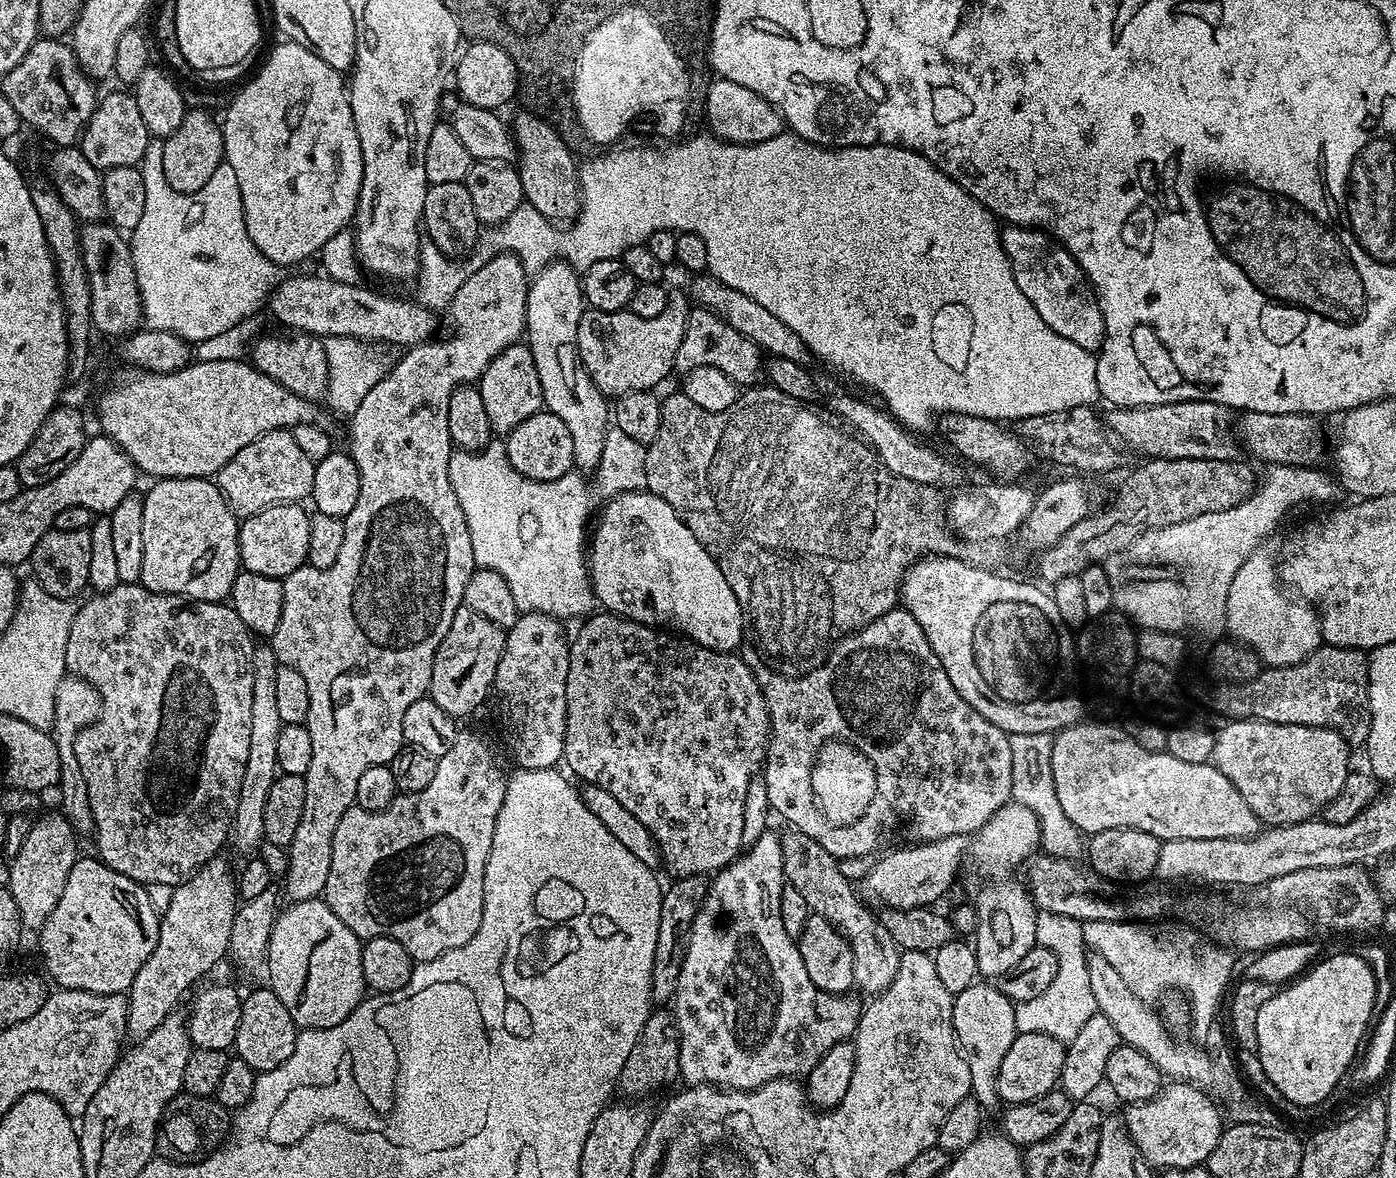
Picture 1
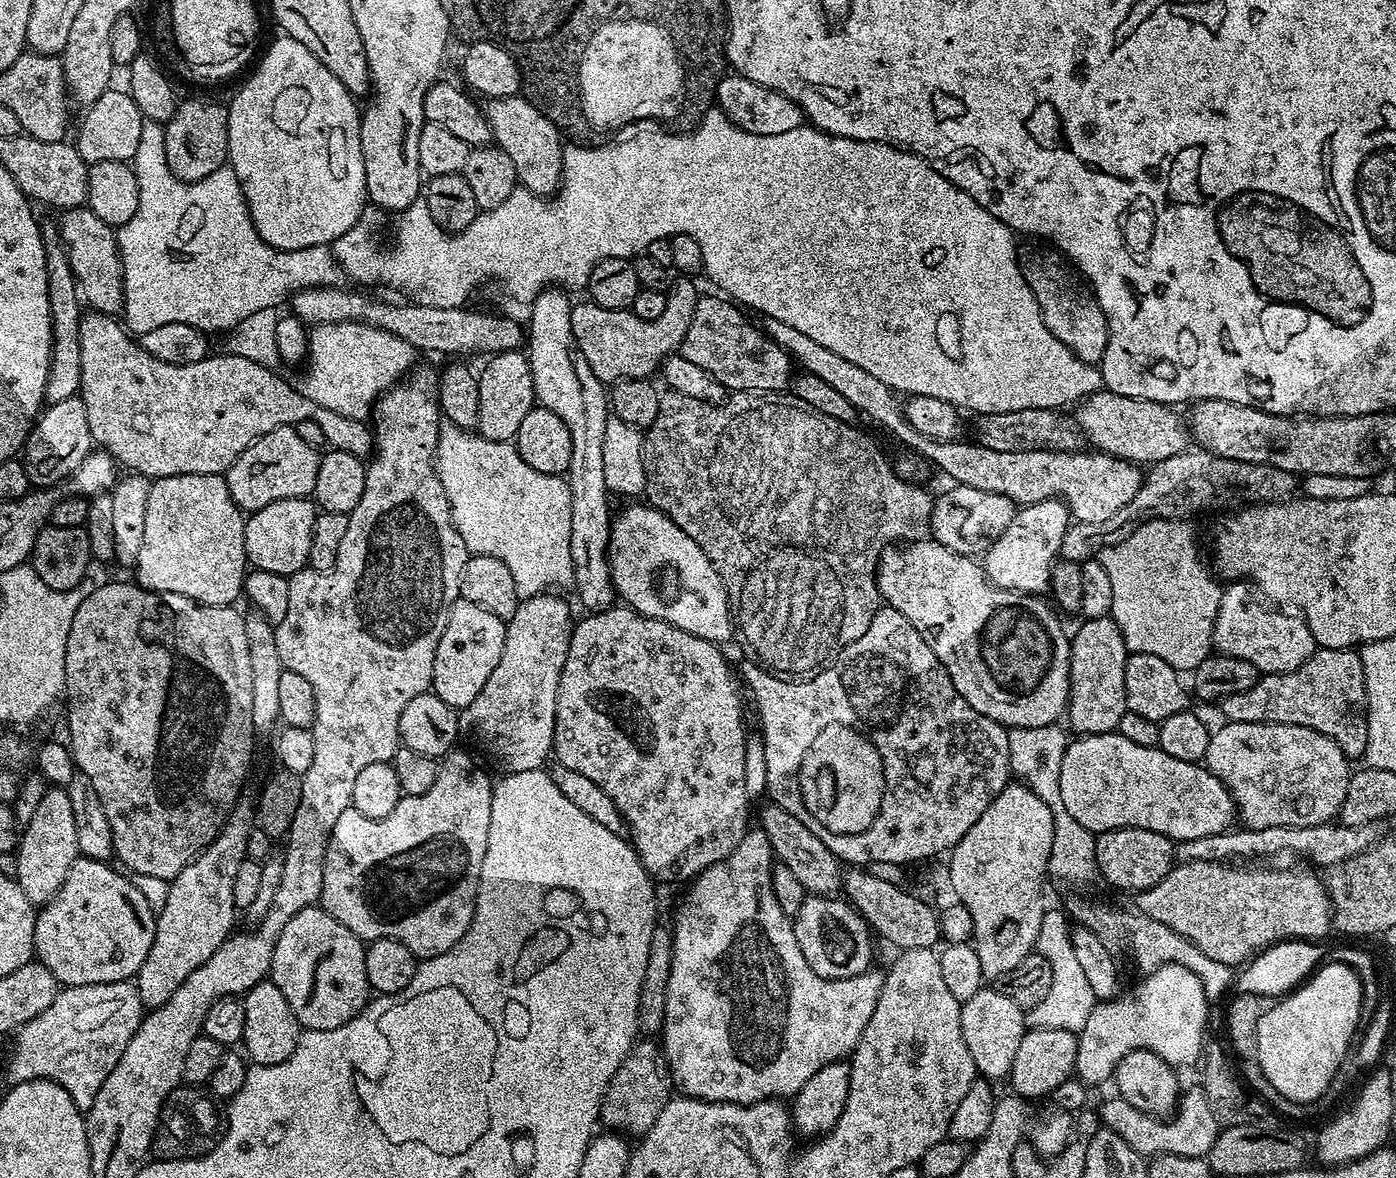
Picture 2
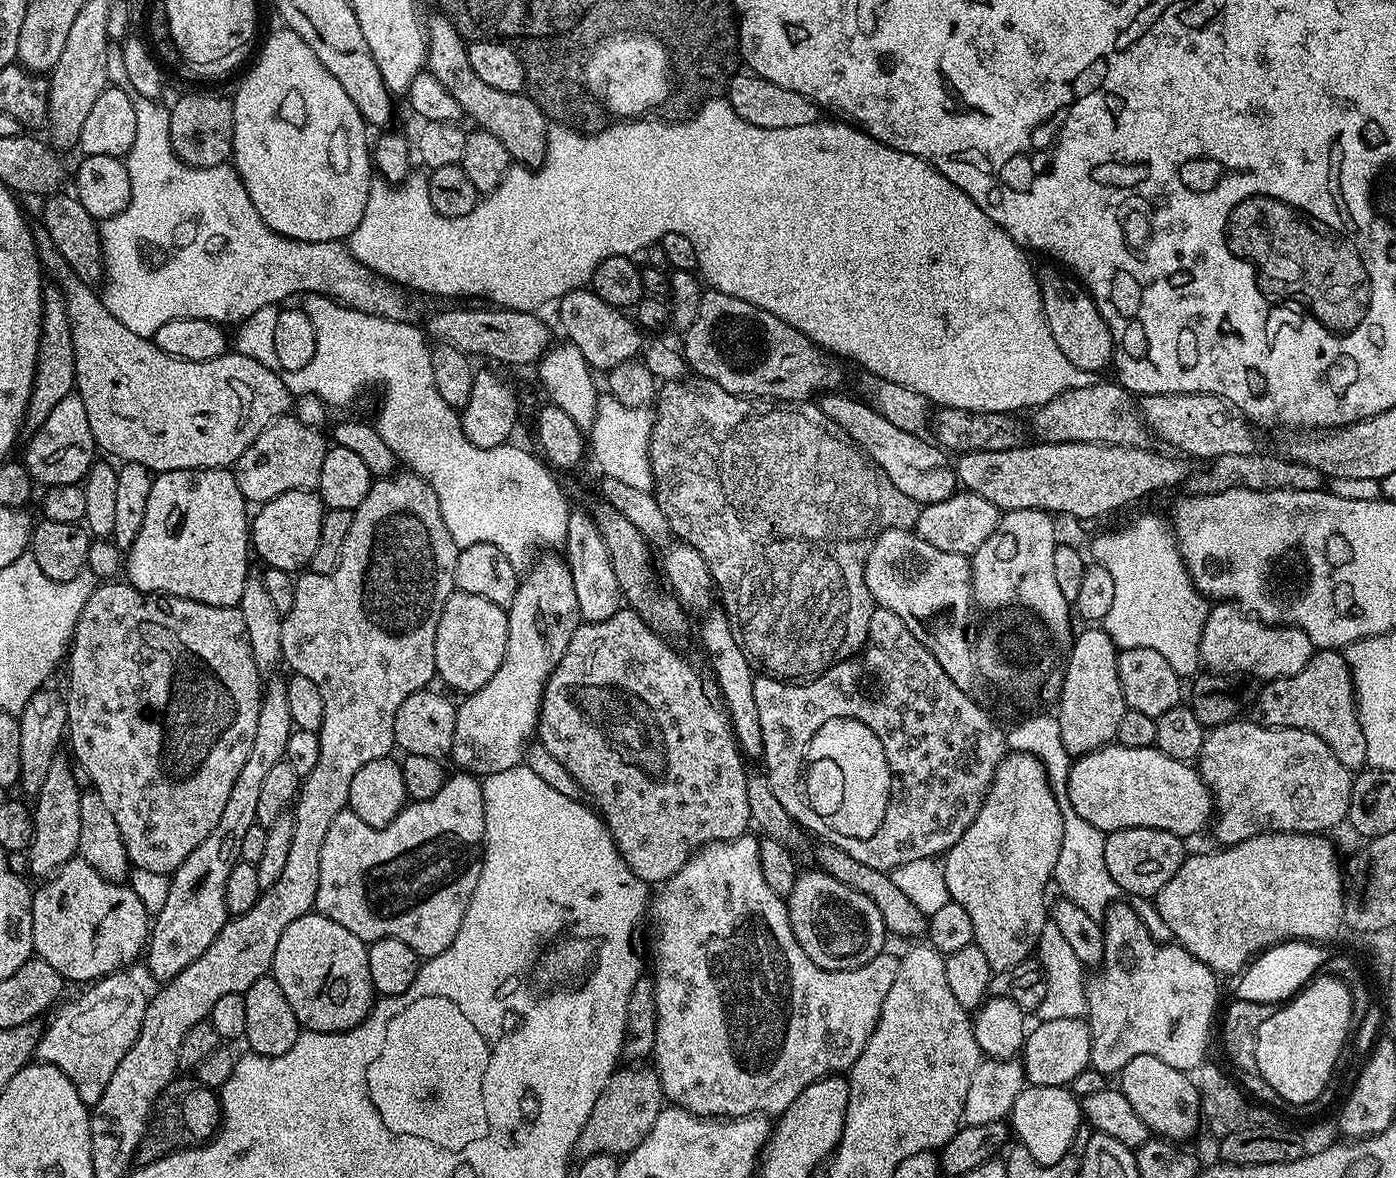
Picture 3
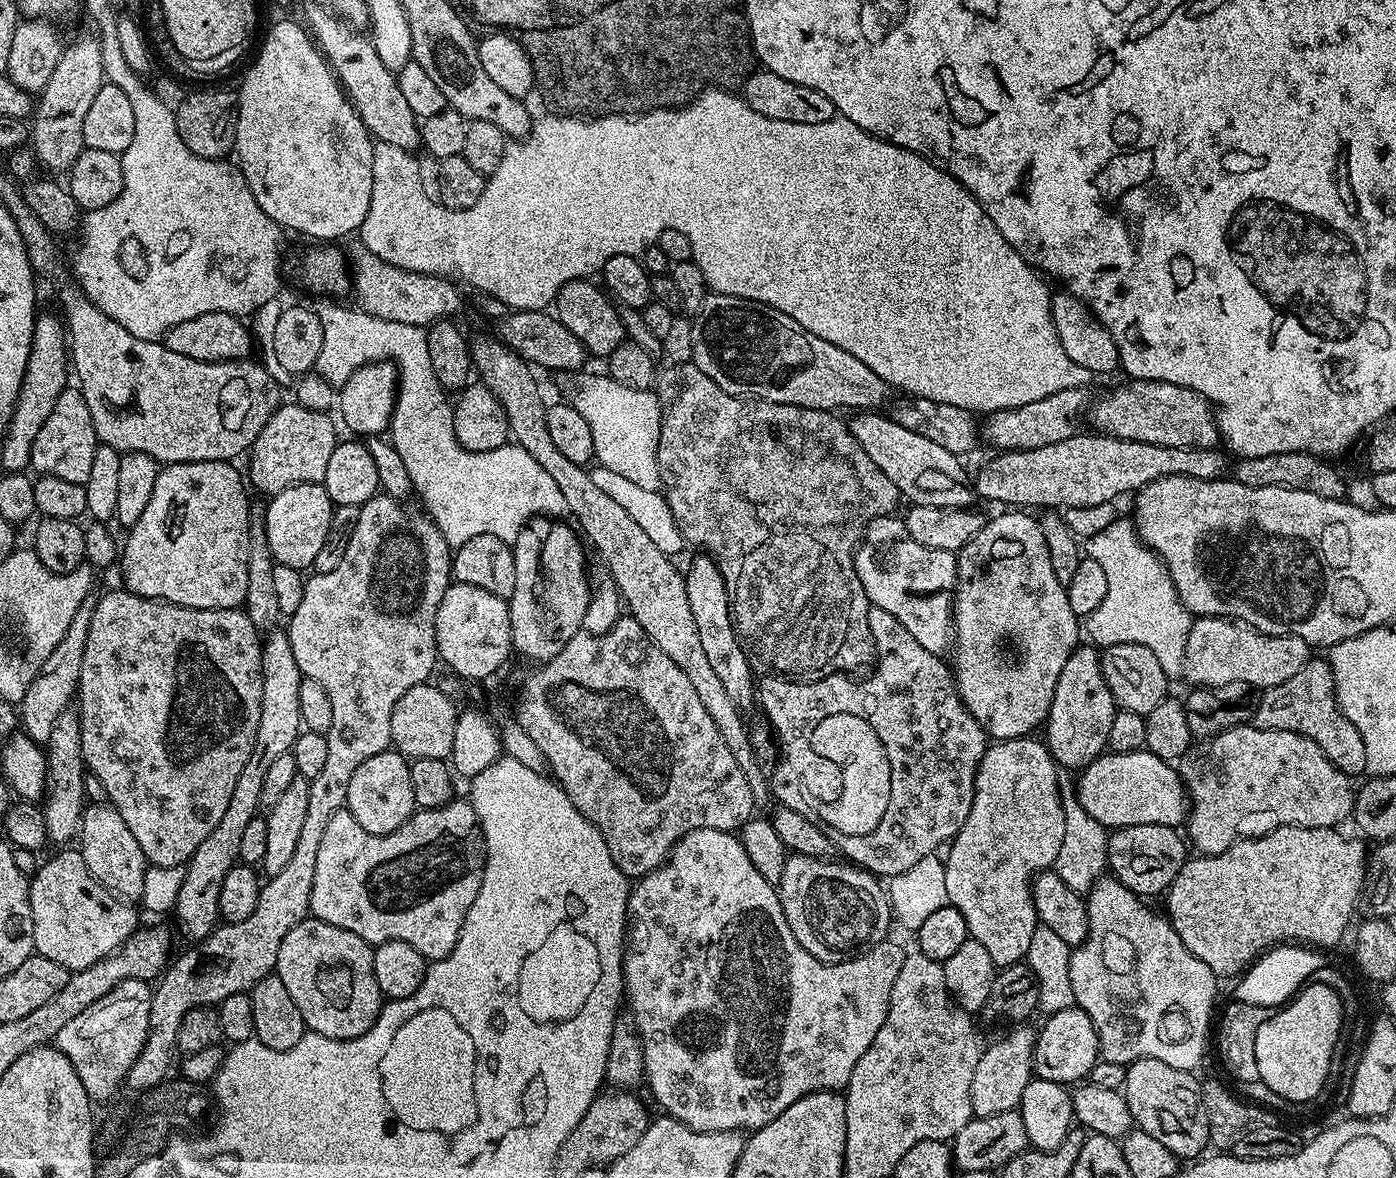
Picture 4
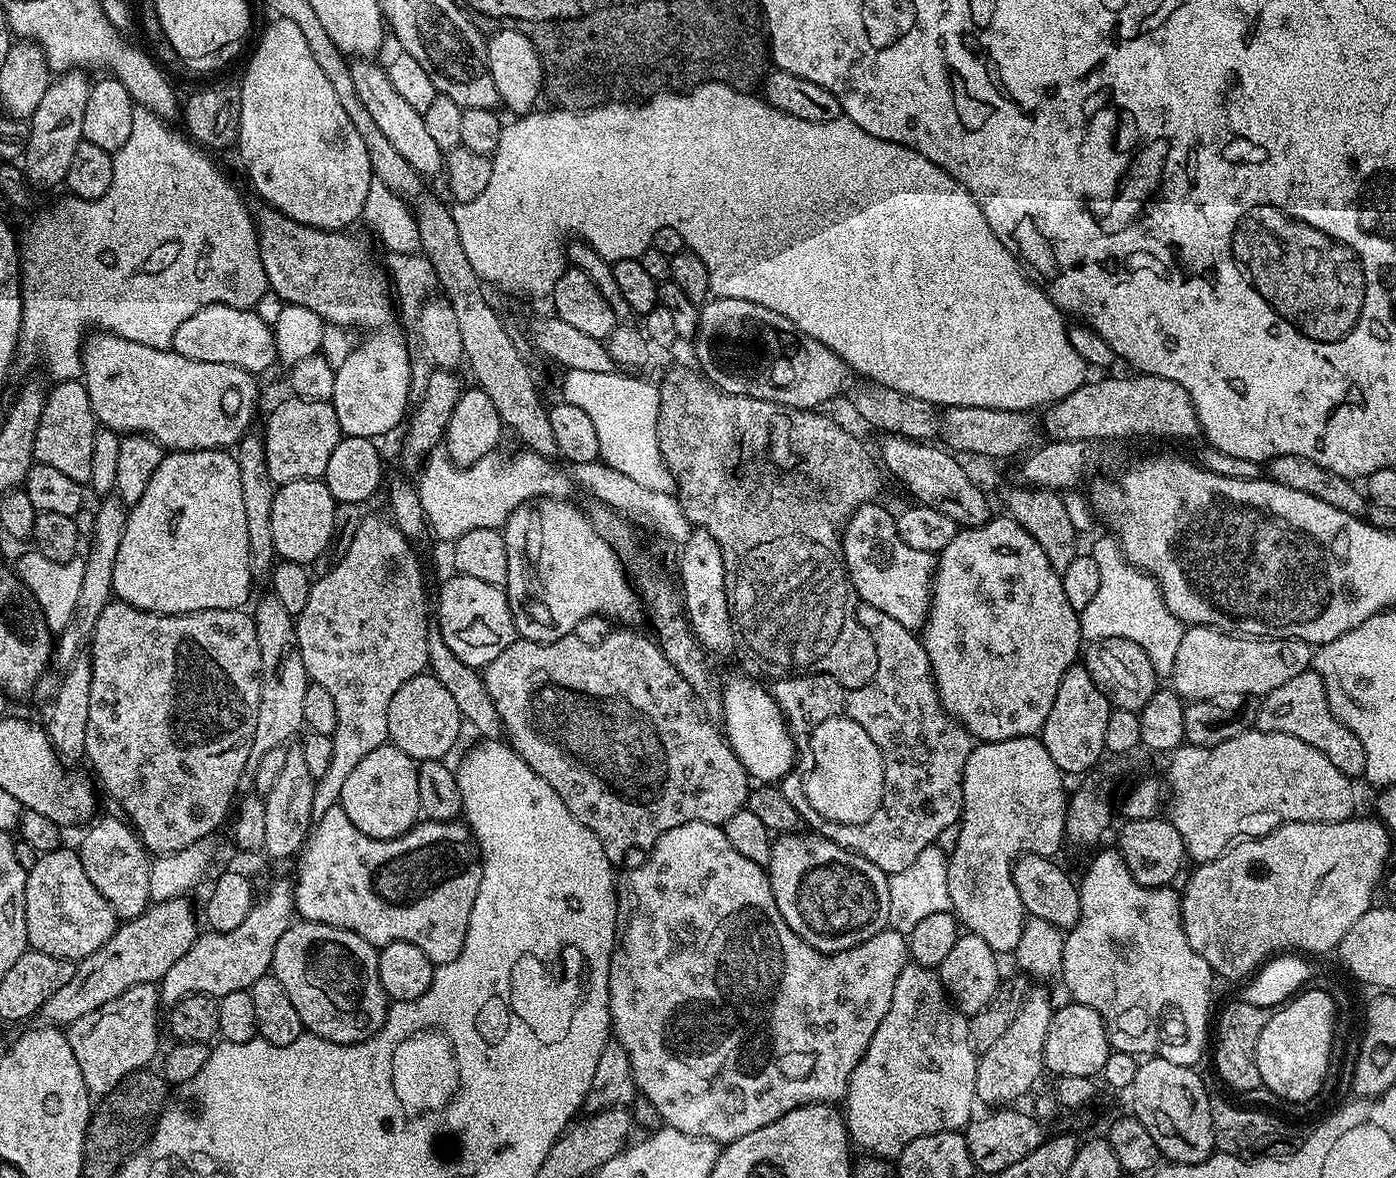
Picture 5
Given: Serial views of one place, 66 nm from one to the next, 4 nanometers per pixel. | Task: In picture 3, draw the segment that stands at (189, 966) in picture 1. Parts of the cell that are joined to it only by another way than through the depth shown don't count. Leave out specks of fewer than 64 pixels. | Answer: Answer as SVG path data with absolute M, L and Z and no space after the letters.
M283 679L267 681L260 699L258 710L258 730L254 730L254 746L250 746L250 758L242 766L234 787L230 789L230 802L222 809L222 818L218 826L206 834L206 842L182 862L176 871L171 873L168 882L166 902L160 912L155 913L150 924L150 935L146 945L148 972L156 982L173 980L194 958L202 958L210 947L210 942L218 938L222 926L230 917L226 910L226 881L230 870L241 863L244 843L248 840L252 828L257 827L258 798L262 794L262 785L270 775L270 769L278 766L286 754L286 742L294 731L290 718L290 706L286 699L286 683Z

